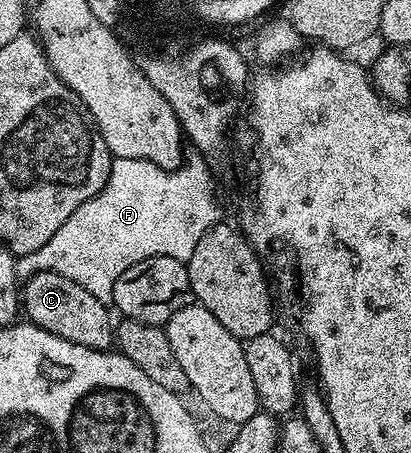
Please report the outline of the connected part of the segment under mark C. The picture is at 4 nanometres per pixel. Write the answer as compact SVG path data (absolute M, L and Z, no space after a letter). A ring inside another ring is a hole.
M41 272L25 281L20 288L20 304L24 309L25 319L29 323L48 330L48 334L56 334L60 338L68 338L68 342L76 342L80 346L107 351L115 343L116 328L110 324L111 309L101 304L84 286L76 286L72 278L64 278L64 274Z

